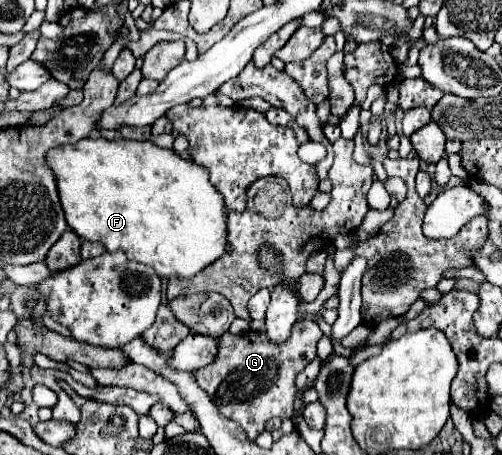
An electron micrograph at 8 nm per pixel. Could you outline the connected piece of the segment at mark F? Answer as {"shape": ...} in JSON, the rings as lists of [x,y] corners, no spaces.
{"shape":[[[85,138],[85,140],[79,140],[77,144],[63,144],[63,146],[53,148],[51,152],[47,152],[47,164],[55,172],[55,176],[57,176],[57,190],[59,190],[61,206],[65,210],[67,224],[83,240],[99,240],[109,252],[115,252],[117,248],[121,248],[129,256],[129,260],[137,260],[141,264],[151,266],[161,278],[171,278],[171,276],[189,278],[189,276],[195,276],[197,272],[201,272],[201,268],[207,268],[209,264],[213,264],[213,260],[219,260],[221,256],[225,256],[225,252],[227,252],[227,248],[225,248],[225,222],[227,222],[225,198],[215,192],[217,188],[209,182],[209,174],[205,172],[205,168],[193,164],[191,160],[181,158],[177,152],[159,148],[159,146],[151,144],[151,140],[139,142],[139,140],[125,140],[125,138],[119,138],[119,140]]]}

